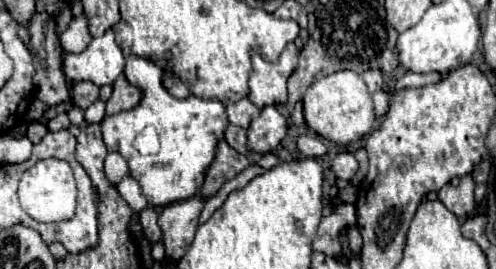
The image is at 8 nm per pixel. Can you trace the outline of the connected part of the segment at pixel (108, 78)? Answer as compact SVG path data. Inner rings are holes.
M106 30L104 36L94 38L82 54L66 54L64 72L68 80L94 82L96 86L114 84L124 70L124 56L114 42L114 30Z

